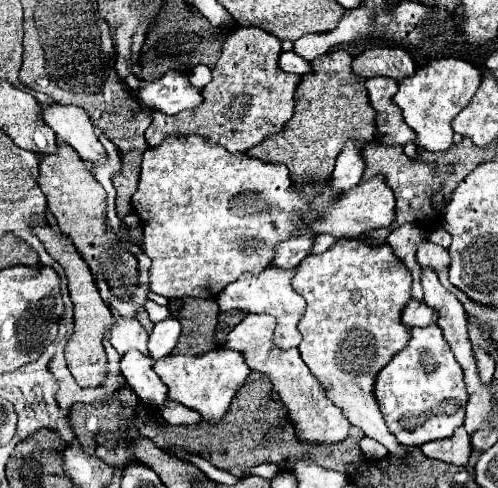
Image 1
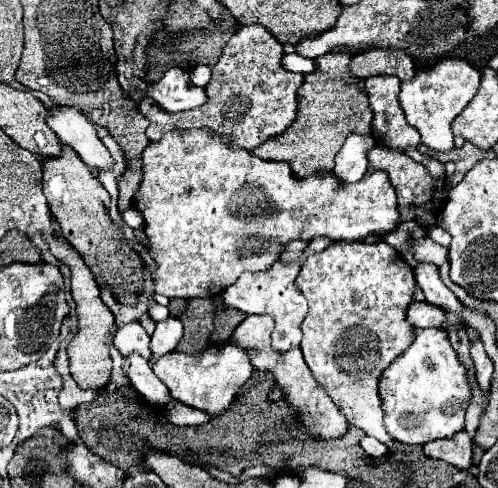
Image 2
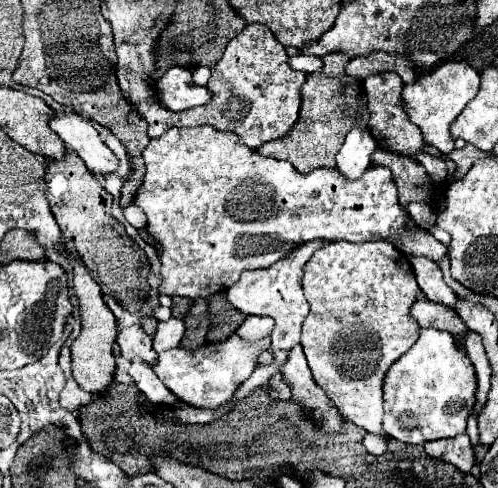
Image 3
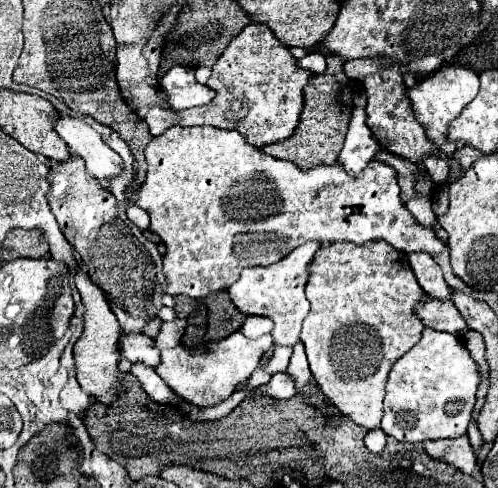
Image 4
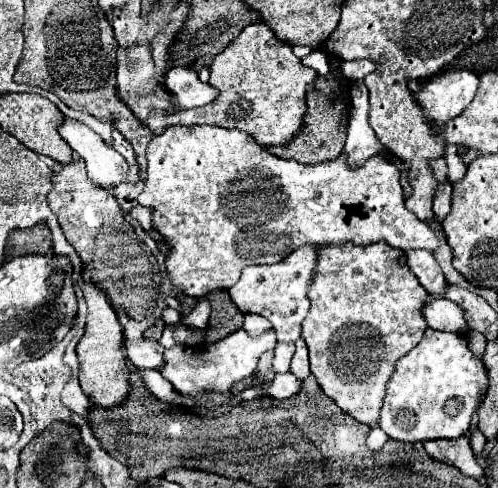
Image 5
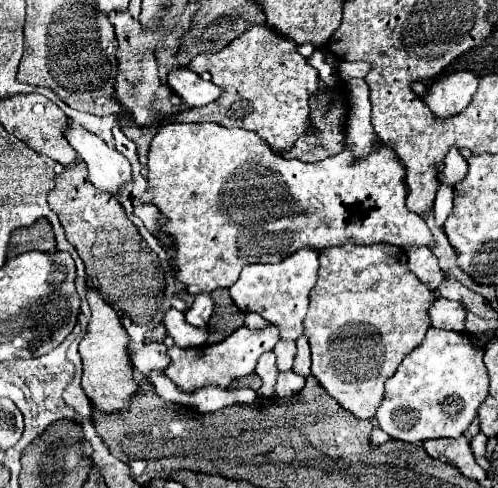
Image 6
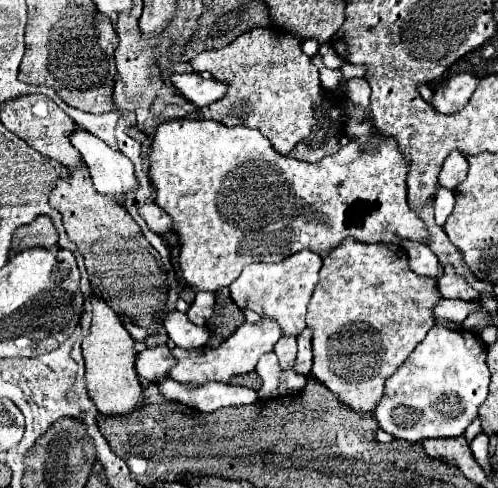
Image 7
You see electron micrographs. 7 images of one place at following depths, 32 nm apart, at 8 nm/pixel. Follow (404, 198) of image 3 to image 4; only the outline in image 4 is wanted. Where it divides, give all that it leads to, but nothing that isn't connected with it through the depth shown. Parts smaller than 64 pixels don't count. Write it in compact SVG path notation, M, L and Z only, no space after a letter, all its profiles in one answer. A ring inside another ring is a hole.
M380 150L376 152L376 160L384 162L388 166L392 166L398 174L398 186L400 186L400 198L406 204L408 200L416 198L416 182L422 176L422 168L418 168L416 164L412 164L410 160L404 160L400 156L392 156L388 150Z

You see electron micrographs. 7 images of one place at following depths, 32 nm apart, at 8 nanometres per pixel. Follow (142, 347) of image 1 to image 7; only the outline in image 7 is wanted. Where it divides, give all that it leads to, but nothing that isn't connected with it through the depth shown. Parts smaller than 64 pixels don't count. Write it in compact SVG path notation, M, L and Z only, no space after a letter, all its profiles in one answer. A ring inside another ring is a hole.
M166 344L160 346L146 346L146 348L138 348L138 356L134 360L138 374L152 382L156 378L168 376L168 368L172 368L176 364L176 360L170 354L170 348Z

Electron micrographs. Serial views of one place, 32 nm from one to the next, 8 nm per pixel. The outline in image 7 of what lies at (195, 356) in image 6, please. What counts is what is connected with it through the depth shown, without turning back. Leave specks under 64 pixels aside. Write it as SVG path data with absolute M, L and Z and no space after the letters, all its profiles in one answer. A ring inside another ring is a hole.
M262 318L258 324L244 322L228 340L224 340L216 348L210 348L210 346L202 346L202 348L194 348L194 350L172 348L172 356L176 358L176 364L170 368L168 376L180 384L192 384L192 386L200 386L206 382L228 384L232 376L252 372L258 358L266 352L272 352L274 344L280 340L280 336L282 336L280 326L272 318Z

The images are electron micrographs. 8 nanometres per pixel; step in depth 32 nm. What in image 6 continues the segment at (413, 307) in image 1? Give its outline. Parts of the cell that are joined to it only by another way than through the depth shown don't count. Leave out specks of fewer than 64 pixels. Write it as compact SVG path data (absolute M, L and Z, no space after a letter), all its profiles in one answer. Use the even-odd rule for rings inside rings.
M438 298L432 302L432 308L428 308L430 326L452 330L452 332L465 332L466 308L460 302L452 302L446 298Z

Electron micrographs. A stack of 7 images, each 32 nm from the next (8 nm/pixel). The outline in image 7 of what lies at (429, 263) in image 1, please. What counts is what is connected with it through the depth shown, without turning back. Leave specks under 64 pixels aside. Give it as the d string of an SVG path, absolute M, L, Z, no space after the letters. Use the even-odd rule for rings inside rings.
M178 118L160 124L152 140L148 176L152 184L152 200L172 218L170 230L180 242L178 266L182 280L194 292L214 292L230 286L250 262L282 262L304 248L326 256L346 238L364 244L400 244L404 240L428 244L430 234L426 224L406 202L408 162L396 148L396 140L386 140L374 132L366 148L348 142L340 152L310 164L282 156L258 130L246 126L228 128L214 120Z

